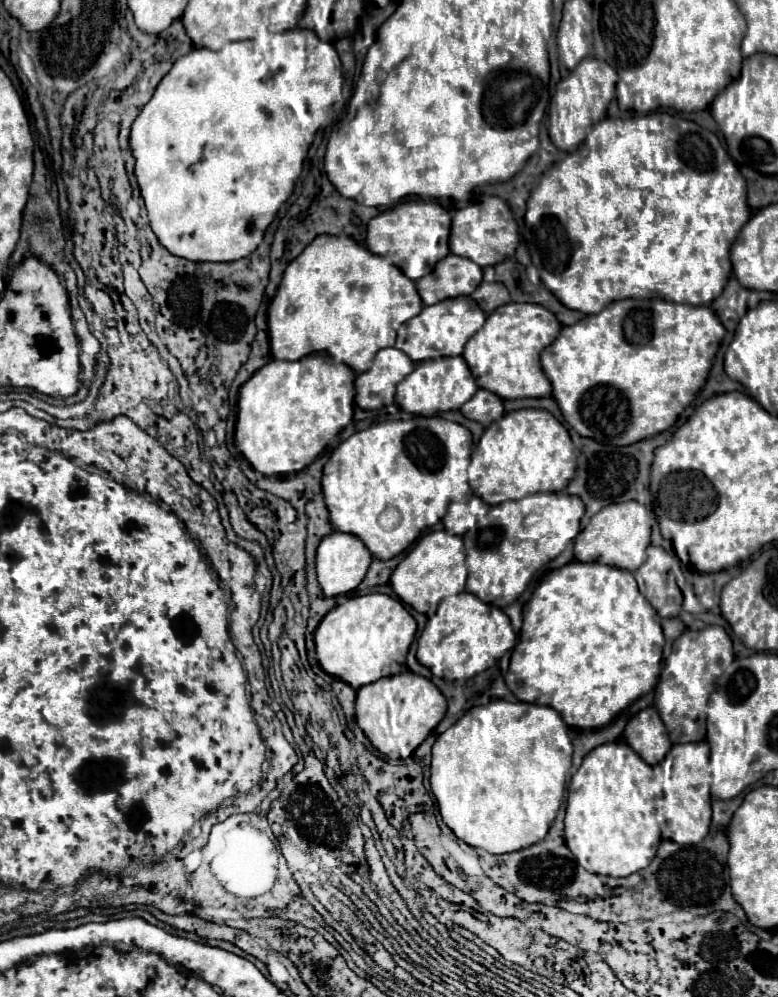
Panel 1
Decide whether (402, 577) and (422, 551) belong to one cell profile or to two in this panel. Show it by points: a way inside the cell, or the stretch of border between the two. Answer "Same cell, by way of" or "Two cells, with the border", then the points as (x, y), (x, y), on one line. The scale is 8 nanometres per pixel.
Same cell, by way of (408, 564)

